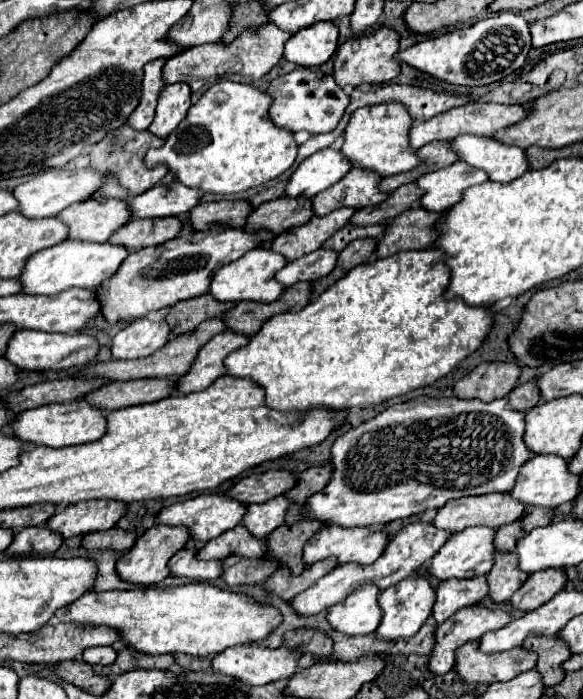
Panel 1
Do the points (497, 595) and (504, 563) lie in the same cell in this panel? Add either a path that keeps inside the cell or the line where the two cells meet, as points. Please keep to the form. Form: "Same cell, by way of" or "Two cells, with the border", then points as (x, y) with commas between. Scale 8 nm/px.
Same cell, by way of (494, 578)

